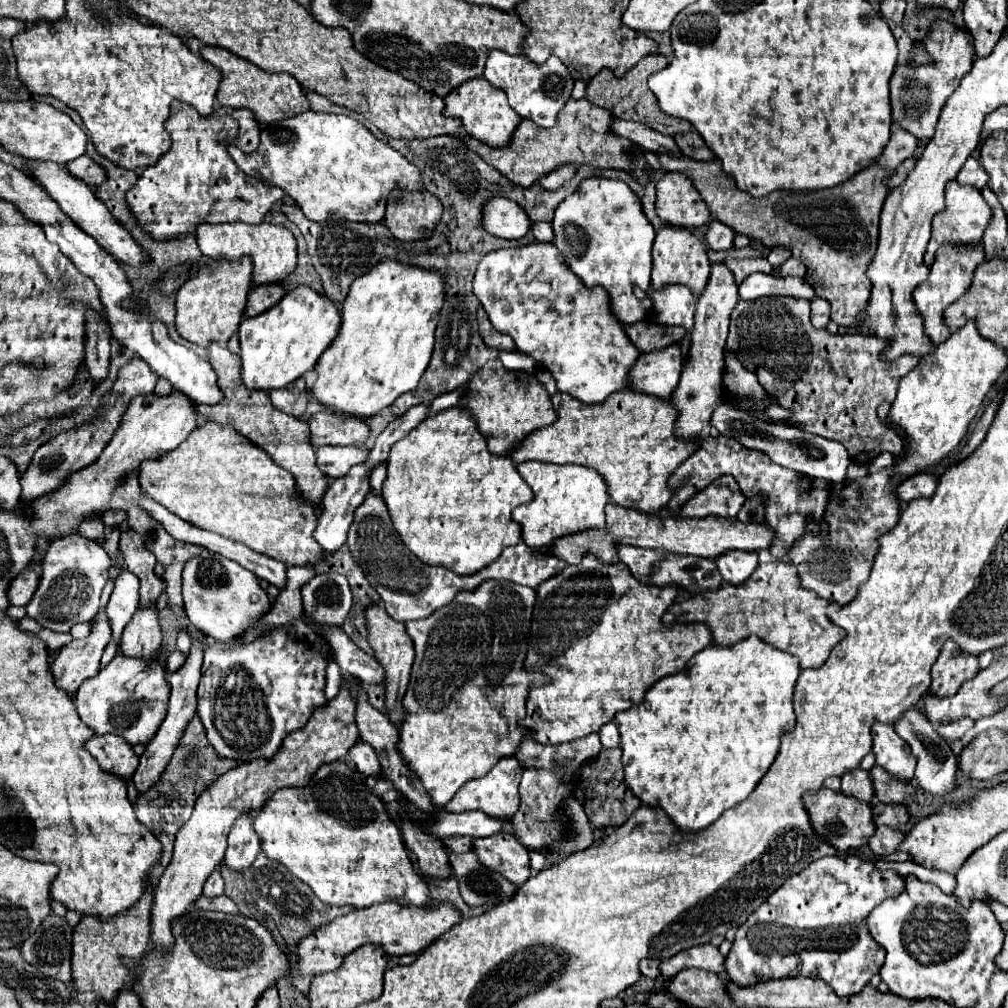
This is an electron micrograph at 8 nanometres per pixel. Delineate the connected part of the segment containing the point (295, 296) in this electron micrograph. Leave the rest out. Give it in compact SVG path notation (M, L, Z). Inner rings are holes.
M296 286L286 296L256 318L240 324L240 360L242 380L248 388L274 390L284 388L306 370L312 370L322 352L340 332L340 312L332 300L310 286Z

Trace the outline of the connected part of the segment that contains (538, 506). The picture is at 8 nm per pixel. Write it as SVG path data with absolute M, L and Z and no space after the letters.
M526 462L516 466L520 476L534 492L534 500L514 508L512 520L522 526L522 540L534 550L548 550L556 538L578 534L590 528L602 530L606 526L604 506L608 504L606 482L592 468L582 466L556 466L556 464L540 464Z

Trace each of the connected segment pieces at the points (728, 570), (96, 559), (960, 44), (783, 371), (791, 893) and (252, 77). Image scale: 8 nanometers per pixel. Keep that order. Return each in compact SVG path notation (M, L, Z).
M726 552L718 556L716 560L718 570L722 572L724 580L728 584L742 584L750 578L750 574L758 566L758 554L756 552Z
M80 534L56 538L42 560L42 576L38 590L26 606L26 616L40 626L54 632L70 632L78 622L90 620L98 612L98 600L104 584L108 582L108 570L112 562L106 550Z
M936 20L928 36L924 38L924 48L934 58L932 66L914 68L912 60L908 66L898 66L890 80L890 98L892 98L892 114L894 120L922 142L934 136L934 128L940 116L942 106L950 98L950 94L958 88L960 80L970 72L974 62L974 40L970 32L956 28L950 22Z
M786 296L764 298L764 304L736 306L730 320L730 334L724 352L734 352L746 370L758 376L758 382L778 400L778 406L790 410L786 422L802 428L804 432L818 434L824 438L834 438L846 444L846 450L856 462L868 464L882 452L892 452L898 456L902 452L902 438L890 430L876 416L876 408L882 402L892 402L896 398L898 382L916 364L916 356L902 356L894 362L880 362L880 352L886 348L886 340L862 334L830 334L826 328L816 330L810 324L810 302L800 306L800 300Z
M826 856L810 864L798 876L792 876L778 888L766 904L762 904L746 924L736 932L730 954L726 956L726 976L738 986L750 986L762 980L804 976L820 978L838 996L858 994L884 964L884 948L880 948L866 930L868 914L886 898L898 896L904 890L904 880L894 870L878 870L872 862L858 856Z
M202 46L200 56L204 60L208 60L210 64L214 64L216 68L220 68L224 74L224 80L220 82L220 88L218 88L218 104L224 108L248 108L254 114L254 120L258 124L278 122L288 116L310 110L310 104L306 100L302 86L290 74L264 72L262 68L254 66L252 62L238 58L236 54L224 50L224 48L218 48L218 46Z

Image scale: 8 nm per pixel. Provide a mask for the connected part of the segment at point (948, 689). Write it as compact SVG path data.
M946 642L938 662L932 668L932 684L928 694L938 698L954 696L962 686L962 682L974 678L976 672L978 672L978 658L964 656L958 652L958 646L954 642Z

